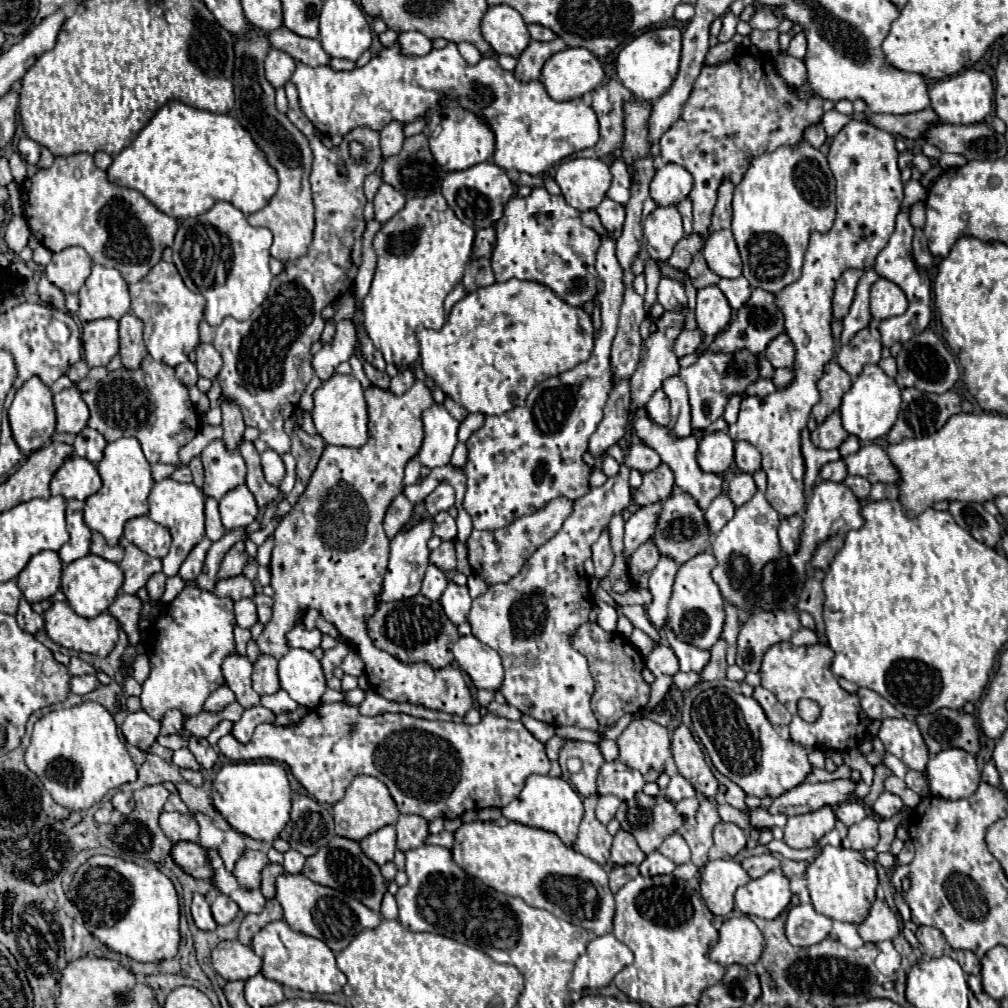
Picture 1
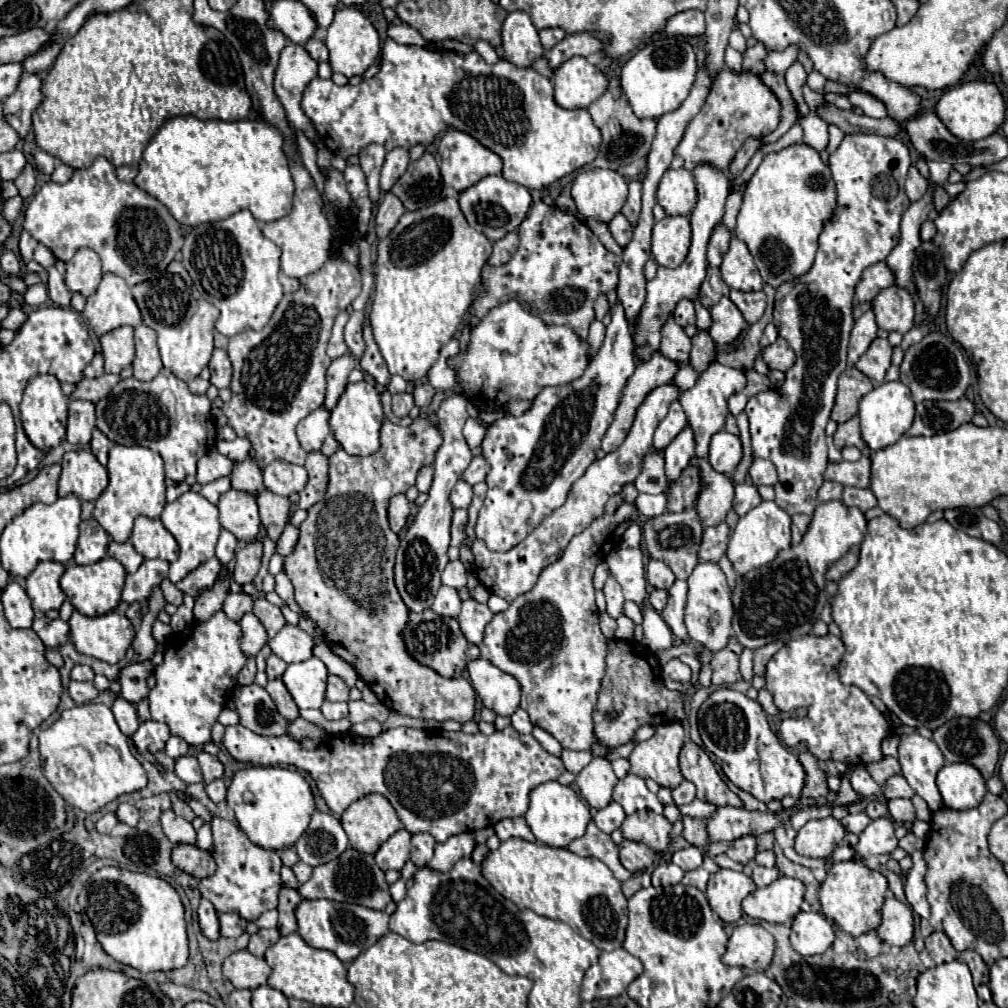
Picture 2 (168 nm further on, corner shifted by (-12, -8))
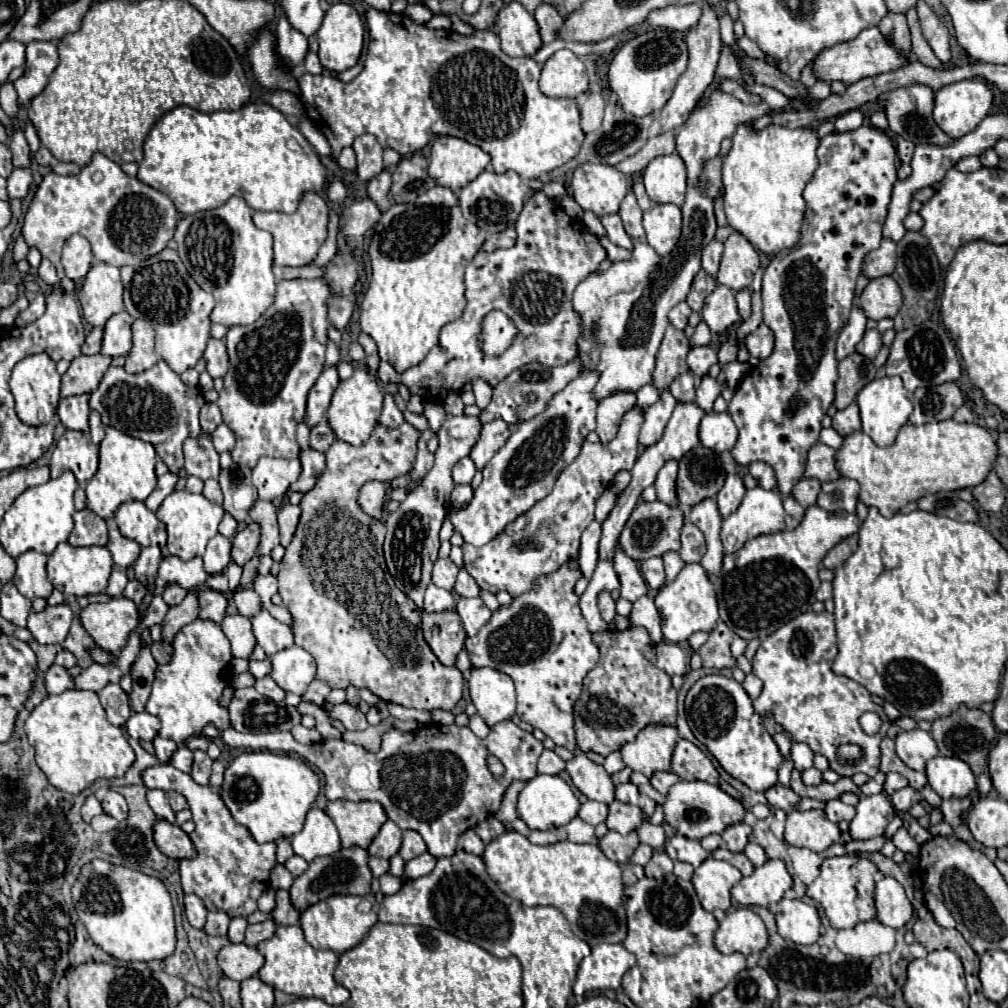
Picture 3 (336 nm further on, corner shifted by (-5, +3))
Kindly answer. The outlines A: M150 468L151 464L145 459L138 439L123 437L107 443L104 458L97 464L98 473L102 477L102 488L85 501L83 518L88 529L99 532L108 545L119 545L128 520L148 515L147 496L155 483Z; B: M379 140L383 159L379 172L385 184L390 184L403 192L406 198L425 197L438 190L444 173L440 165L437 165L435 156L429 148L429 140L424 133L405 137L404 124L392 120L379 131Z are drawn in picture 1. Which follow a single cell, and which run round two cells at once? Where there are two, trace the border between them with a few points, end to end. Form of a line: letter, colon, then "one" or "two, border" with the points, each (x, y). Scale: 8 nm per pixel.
A: one
B: two, border (405, 137), (399, 150), (383, 159)

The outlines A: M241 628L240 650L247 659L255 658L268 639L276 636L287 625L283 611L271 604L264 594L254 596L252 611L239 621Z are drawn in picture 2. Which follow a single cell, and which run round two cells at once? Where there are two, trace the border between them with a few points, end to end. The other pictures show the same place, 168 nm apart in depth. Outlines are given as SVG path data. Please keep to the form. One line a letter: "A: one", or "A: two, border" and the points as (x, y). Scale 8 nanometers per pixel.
A: two, border (252, 611), (251, 613), (265, 629), (268, 638)

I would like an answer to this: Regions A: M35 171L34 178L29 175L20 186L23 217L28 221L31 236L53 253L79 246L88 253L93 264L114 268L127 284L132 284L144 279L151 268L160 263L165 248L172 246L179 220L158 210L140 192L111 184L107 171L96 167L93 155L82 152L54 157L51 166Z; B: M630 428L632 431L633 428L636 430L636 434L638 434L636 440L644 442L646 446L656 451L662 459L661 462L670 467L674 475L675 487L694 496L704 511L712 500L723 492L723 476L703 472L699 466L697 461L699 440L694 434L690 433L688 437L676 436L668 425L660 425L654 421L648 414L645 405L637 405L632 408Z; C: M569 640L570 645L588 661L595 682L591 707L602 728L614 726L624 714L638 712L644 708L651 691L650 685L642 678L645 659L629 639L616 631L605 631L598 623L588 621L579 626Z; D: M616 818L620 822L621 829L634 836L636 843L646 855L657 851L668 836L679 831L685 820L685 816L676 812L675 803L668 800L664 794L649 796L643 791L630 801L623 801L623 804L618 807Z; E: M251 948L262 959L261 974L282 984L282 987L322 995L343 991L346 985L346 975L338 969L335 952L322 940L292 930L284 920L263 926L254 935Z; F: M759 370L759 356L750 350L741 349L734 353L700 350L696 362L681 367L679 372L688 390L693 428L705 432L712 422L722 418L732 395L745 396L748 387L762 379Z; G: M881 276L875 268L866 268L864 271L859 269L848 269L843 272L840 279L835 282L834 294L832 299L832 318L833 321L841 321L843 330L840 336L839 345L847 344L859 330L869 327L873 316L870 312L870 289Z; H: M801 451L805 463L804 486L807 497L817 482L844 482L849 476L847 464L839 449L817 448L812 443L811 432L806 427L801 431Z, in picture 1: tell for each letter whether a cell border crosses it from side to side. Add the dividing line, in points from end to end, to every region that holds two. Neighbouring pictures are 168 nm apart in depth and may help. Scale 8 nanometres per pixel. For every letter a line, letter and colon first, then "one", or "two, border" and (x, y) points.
A: one
B: one
C: one
D: one
E: one
F: one
G: two, border (863, 271), (858, 279), (853, 300), (842, 320)
H: two, border (841, 457), (826, 463), (821, 468), (818, 474), (819, 480)

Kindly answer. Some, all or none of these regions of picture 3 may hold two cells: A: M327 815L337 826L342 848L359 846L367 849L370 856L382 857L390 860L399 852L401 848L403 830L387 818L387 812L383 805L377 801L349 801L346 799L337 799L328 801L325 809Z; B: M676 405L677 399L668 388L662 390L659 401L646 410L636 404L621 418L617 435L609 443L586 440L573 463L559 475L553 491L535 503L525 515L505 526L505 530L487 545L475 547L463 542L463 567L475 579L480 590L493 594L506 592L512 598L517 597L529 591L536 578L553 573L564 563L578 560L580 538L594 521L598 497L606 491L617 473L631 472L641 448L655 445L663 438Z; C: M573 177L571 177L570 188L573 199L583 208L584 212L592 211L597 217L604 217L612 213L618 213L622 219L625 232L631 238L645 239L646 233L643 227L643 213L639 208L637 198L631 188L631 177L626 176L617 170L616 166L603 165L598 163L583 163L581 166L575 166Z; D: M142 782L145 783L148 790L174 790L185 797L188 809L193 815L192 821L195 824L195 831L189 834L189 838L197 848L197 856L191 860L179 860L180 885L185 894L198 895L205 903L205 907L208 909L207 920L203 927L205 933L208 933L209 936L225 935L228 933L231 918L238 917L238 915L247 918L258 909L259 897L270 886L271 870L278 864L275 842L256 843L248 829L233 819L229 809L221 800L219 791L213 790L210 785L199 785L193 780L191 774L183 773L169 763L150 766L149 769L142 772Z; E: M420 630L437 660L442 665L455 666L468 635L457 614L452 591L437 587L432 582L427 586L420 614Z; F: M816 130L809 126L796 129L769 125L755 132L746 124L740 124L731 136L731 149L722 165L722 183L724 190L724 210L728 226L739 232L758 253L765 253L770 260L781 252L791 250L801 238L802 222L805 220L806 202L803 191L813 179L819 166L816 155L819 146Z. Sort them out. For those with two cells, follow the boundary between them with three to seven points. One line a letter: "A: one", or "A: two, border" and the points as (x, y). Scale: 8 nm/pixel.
A: two, border (388, 819), (372, 838), (367, 848)
B: two, border (645, 410), (644, 420), (638, 434), (638, 443), (641, 447)
C: two, border (630, 186), (620, 202), (618, 212)
D: two, border (208, 912), (211, 910), (224, 910), (232, 917)
E: two, border (422, 609), (428, 611), (455, 610)
F: one

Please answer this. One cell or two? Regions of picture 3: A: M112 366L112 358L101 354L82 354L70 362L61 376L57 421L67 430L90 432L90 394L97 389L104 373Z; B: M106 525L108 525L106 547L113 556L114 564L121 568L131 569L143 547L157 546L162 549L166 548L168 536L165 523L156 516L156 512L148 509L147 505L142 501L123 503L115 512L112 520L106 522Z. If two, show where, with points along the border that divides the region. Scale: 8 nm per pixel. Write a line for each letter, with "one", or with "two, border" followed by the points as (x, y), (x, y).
A: two, border (89, 394), (72, 394), (60, 398)
B: two, border (113, 519), (118, 529), (127, 538), (131, 538), (141, 547)

